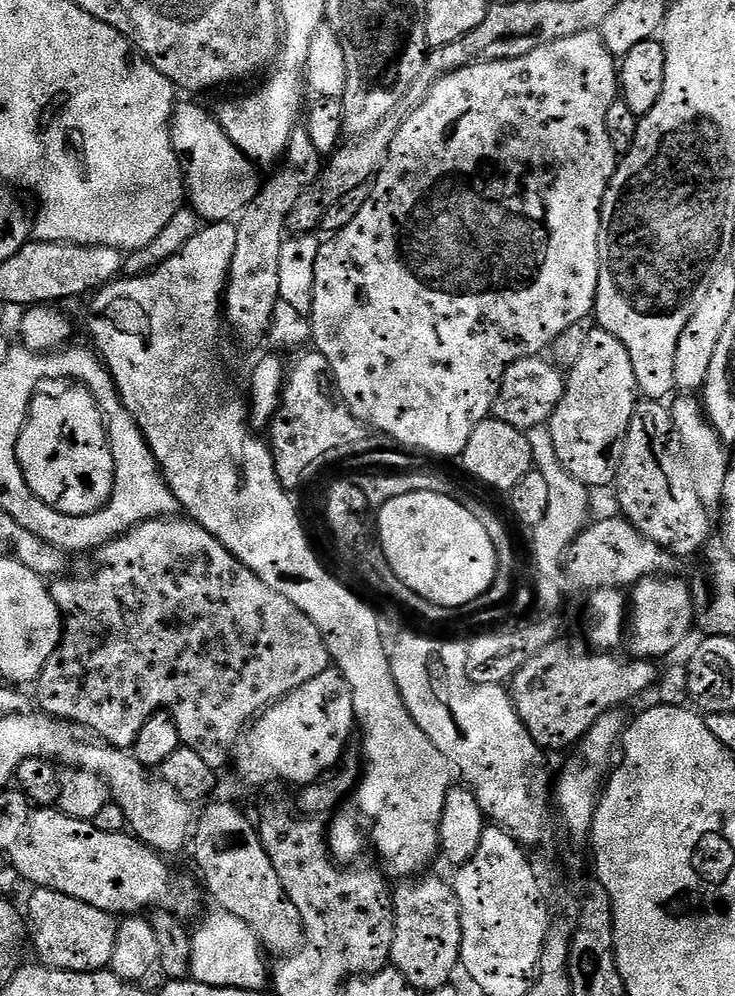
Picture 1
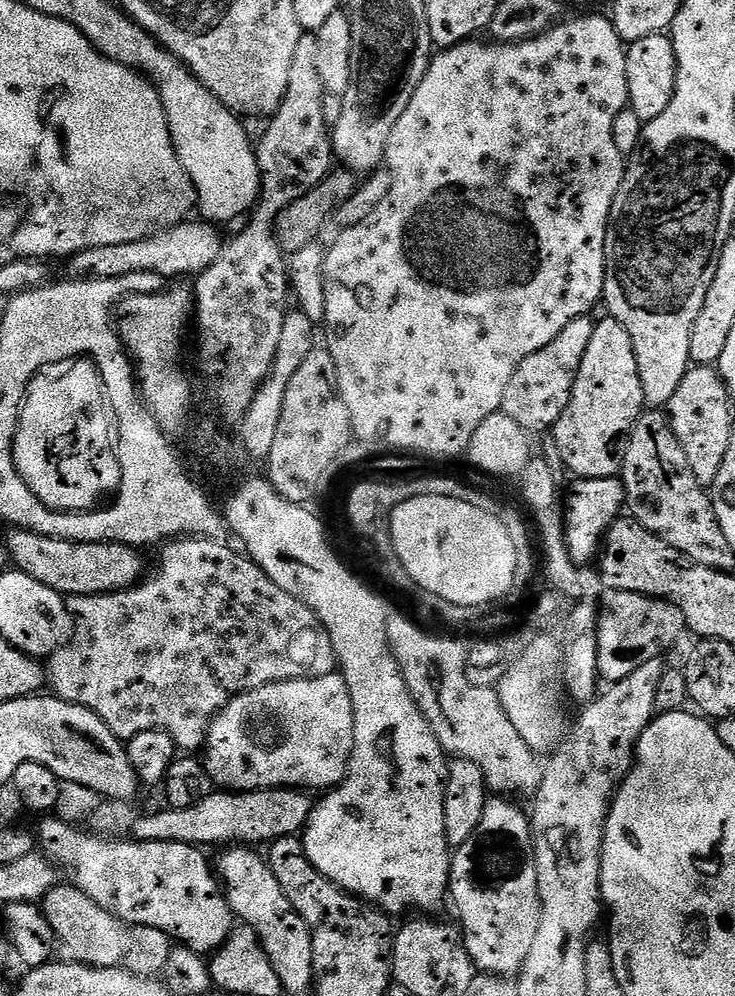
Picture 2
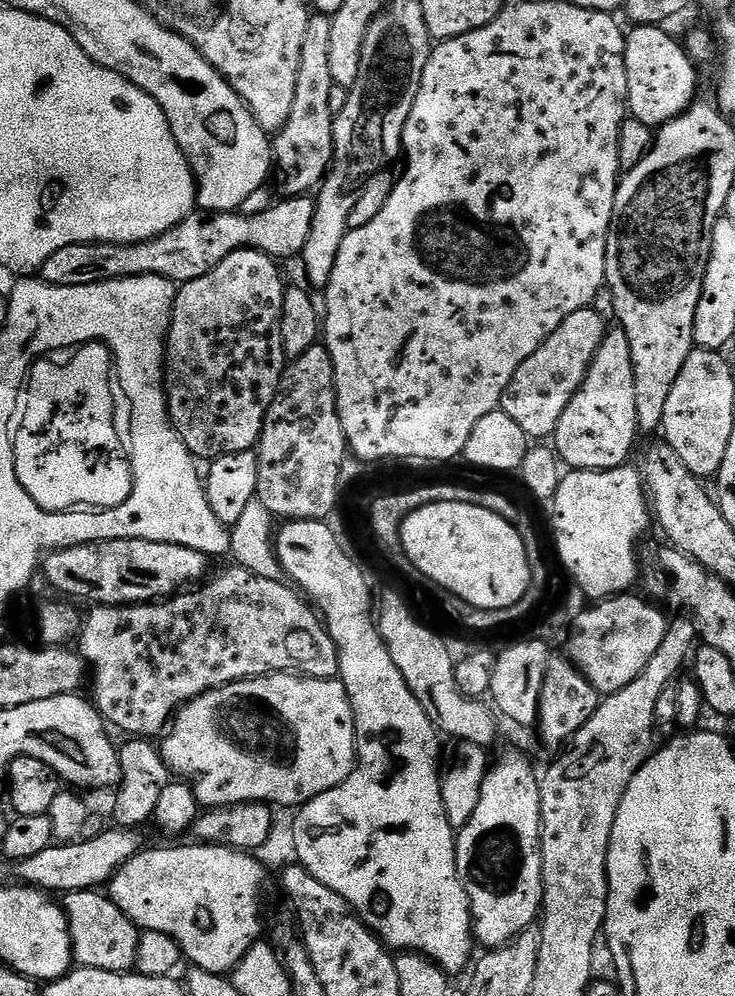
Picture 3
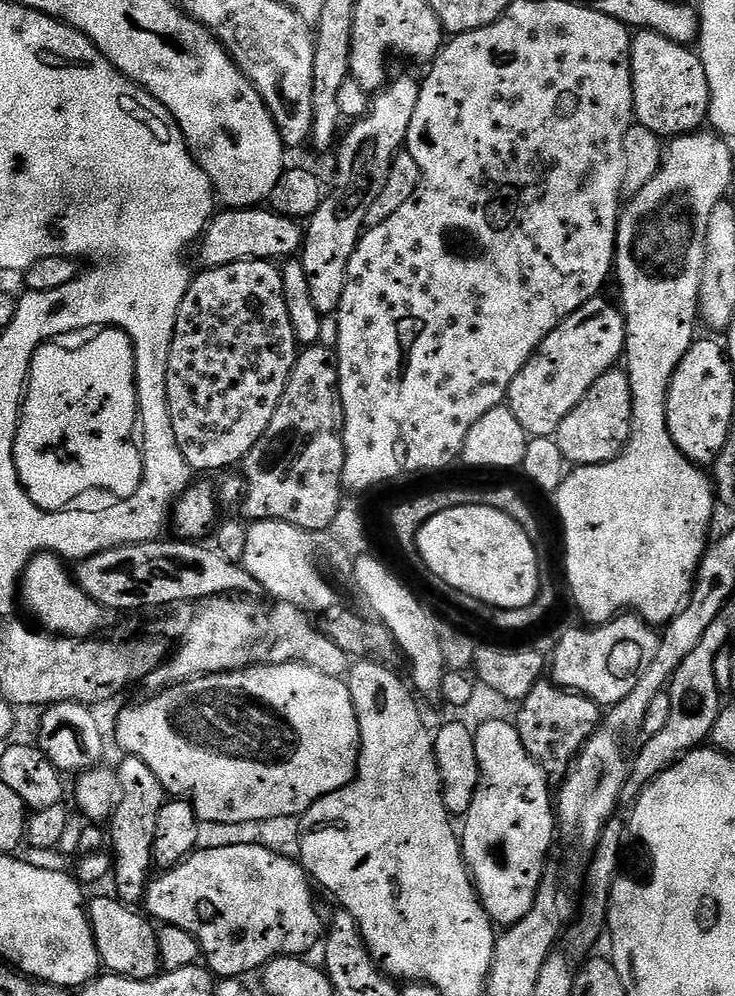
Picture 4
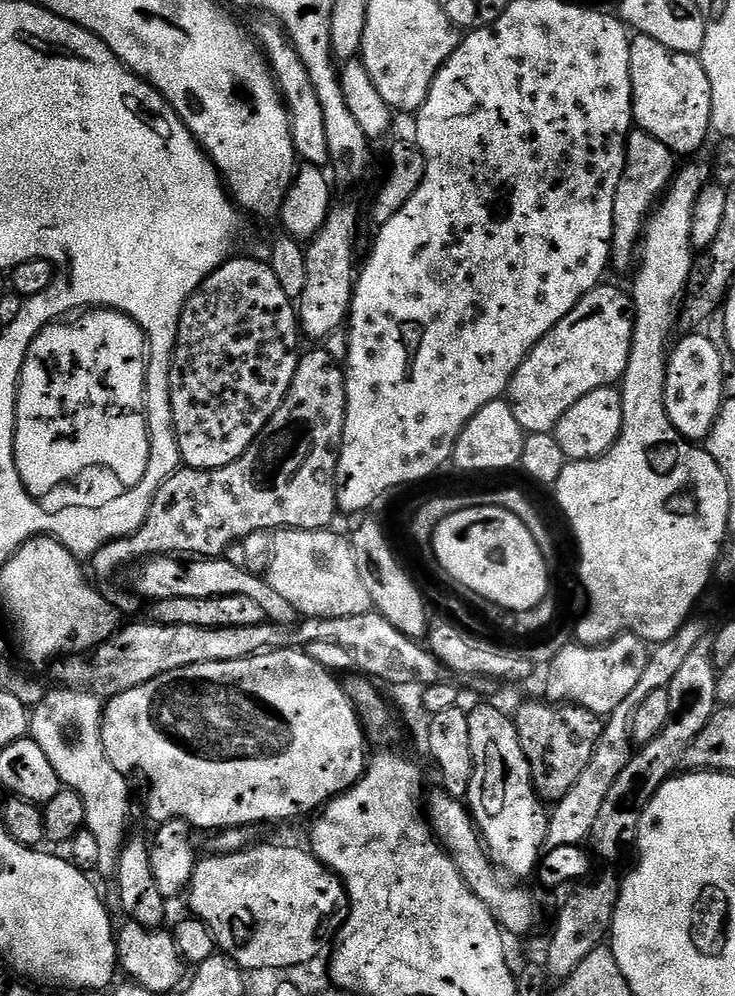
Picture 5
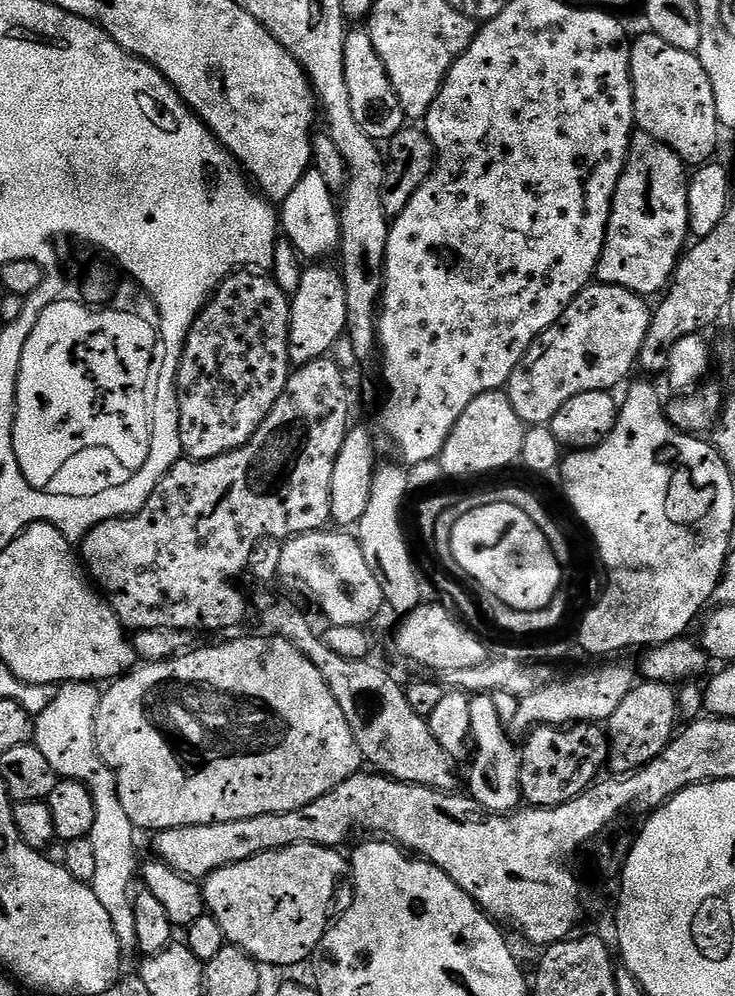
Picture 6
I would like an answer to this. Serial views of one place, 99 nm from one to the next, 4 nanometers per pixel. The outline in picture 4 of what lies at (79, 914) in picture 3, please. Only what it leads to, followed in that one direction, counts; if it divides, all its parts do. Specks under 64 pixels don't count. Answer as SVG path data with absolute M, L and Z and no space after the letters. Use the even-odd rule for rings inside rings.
M96 896L93 900L91 897L86 904L101 965L114 976L124 976L128 980L153 980L162 972L157 929L153 921L147 915L139 916L136 913L139 911L108 896Z

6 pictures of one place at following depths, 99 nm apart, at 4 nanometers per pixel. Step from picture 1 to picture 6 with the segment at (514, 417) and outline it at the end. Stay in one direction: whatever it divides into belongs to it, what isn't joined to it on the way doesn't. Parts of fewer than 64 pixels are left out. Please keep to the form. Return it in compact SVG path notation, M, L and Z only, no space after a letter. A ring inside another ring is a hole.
M593 282L570 302L570 306L541 336L536 337L530 350L518 362L518 366L510 374L506 385L506 395L510 398L510 406L514 406L514 414L525 426L551 425L554 414L570 402L570 398L578 398L578 394L591 392L607 392L615 389L615 384L620 384L632 368L637 367L642 342L646 342L646 330L650 330L653 309L648 308L649 301L639 296L637 292L626 290L622 286L610 286Z

